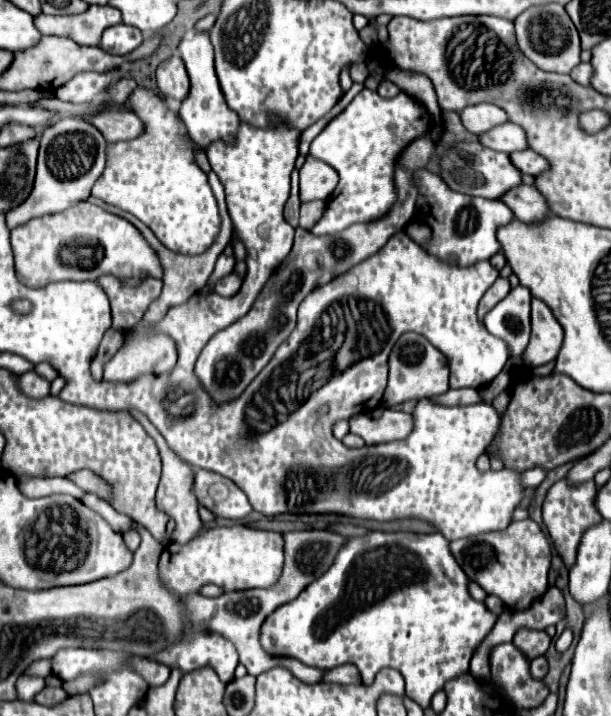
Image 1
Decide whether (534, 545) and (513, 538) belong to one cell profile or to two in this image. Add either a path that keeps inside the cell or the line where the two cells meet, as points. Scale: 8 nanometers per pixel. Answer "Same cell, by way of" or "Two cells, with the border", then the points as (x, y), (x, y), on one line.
Same cell, by way of (523, 541)

